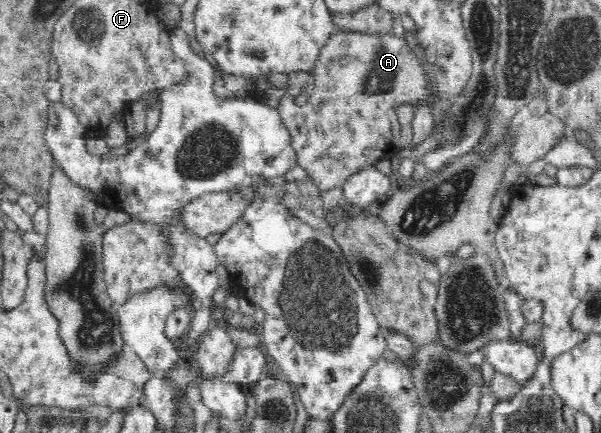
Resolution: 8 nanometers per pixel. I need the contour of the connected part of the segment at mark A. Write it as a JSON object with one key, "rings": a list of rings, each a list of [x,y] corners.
{"rings":[[[335,29],[332,32],[330,40],[324,45],[324,48],[321,50],[320,56],[318,57],[315,64],[315,71],[311,76],[312,81],[312,89],[310,90],[310,97],[306,99],[306,103],[304,105],[296,105],[294,99],[291,95],[286,92],[284,97],[282,97],[280,101],[280,106],[277,111],[282,119],[282,124],[287,127],[290,143],[293,149],[293,152],[296,154],[297,163],[296,165],[300,165],[304,171],[306,171],[306,175],[313,180],[313,183],[321,190],[321,192],[334,190],[337,188],[342,188],[344,183],[352,176],[355,175],[358,171],[364,169],[364,167],[374,166],[378,159],[384,159],[385,157],[392,156],[397,153],[398,149],[401,148],[400,141],[400,121],[398,115],[398,109],[403,106],[410,106],[410,108],[416,108],[422,106],[428,107],[430,106],[430,110],[432,110],[432,118],[433,125],[437,125],[440,127],[445,120],[450,120],[453,115],[452,103],[456,101],[456,98],[452,100],[448,100],[448,96],[440,95],[436,88],[433,88],[431,85],[432,76],[428,75],[427,68],[427,57],[425,55],[418,55],[416,51],[422,51],[420,47],[414,49],[412,45],[408,45],[408,41],[406,39],[402,39],[402,37],[398,37],[398,35],[394,35],[394,32],[359,32],[356,30],[342,30]]]}

